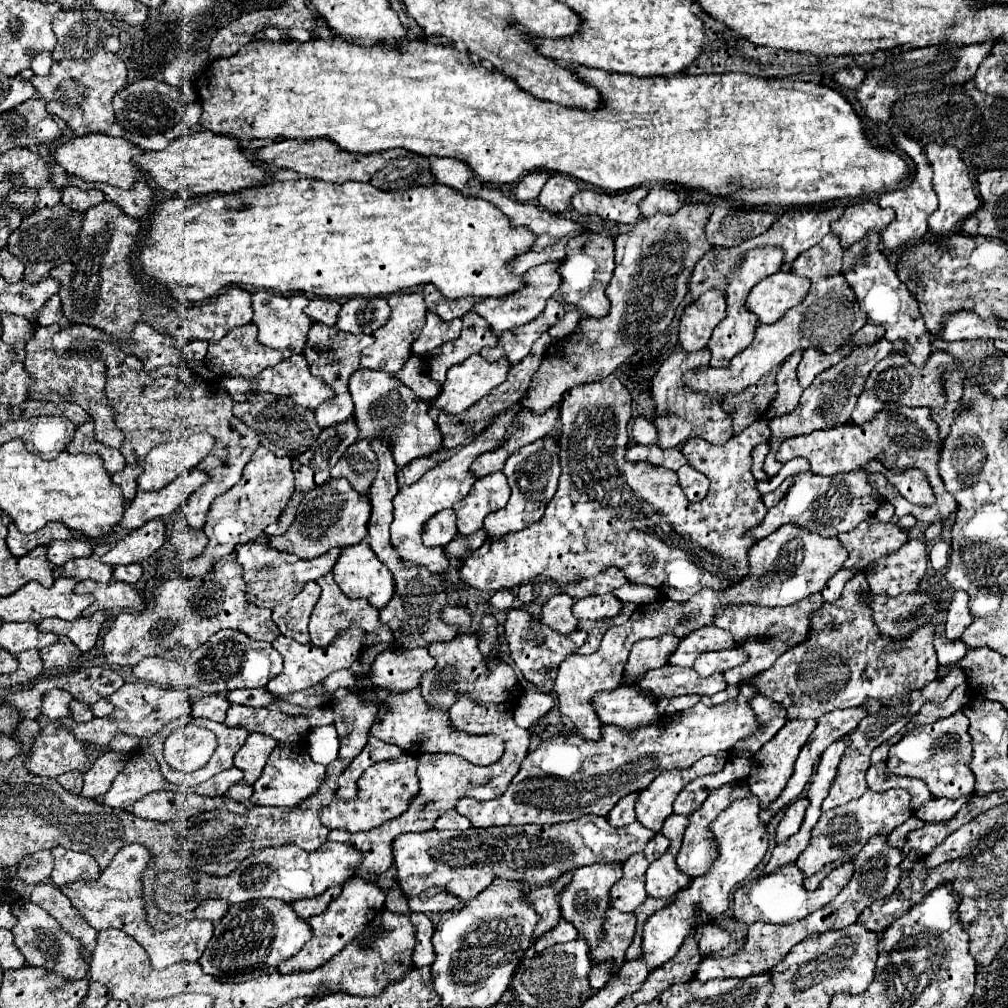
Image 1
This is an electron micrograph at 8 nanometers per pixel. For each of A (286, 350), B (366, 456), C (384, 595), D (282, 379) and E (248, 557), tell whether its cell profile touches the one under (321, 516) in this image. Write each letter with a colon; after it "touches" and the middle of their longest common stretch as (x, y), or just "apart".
A: apart
B: touches (350, 484)
C: touches (354, 543)
D: apart
E: touches (296, 555)

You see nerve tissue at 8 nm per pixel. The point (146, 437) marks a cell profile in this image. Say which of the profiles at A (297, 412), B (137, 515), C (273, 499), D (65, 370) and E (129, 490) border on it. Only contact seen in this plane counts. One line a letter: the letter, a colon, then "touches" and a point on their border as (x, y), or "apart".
A: touches (245, 424)
B: touches (197, 488)
C: touches (229, 488)
D: touches (107, 396)
E: touches (134, 464)

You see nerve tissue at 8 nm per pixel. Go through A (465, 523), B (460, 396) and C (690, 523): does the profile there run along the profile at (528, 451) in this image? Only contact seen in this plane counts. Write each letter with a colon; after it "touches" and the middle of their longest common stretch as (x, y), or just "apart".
A: touches (506, 503)
B: apart
C: touches (546, 505)

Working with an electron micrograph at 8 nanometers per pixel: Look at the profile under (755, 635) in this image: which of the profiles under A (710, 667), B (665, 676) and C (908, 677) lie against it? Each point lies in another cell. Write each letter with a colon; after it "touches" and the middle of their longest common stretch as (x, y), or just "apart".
A: touches (741, 662)
B: touches (724, 680)
C: touches (789, 648)

